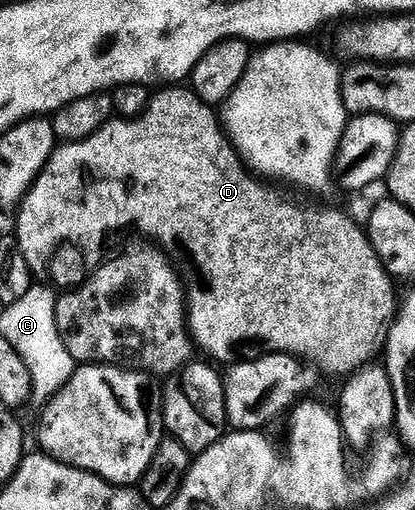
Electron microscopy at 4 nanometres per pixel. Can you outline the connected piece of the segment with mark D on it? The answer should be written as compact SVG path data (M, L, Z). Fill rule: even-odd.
M171 85L152 94L149 106L140 117L130 121L120 117L112 118L110 123L105 124L97 133L93 133L93 137L80 143L56 146L51 160L47 162L47 168L37 177L31 192L24 197L18 208L17 238L32 272L36 276L48 275L52 279L50 282L59 289L74 289L81 286L86 279L90 279L104 258L103 239L109 238L114 231L119 231L130 223L136 223L147 235L164 235L167 239L176 239L191 254L191 259L195 262L200 277L203 278L203 288L190 292L189 295L189 330L194 336L194 342L201 343L212 355L210 356L212 360L220 359L221 362L230 364L236 358L235 351L241 350L242 347L260 347L258 349L260 352L291 355L312 368L320 367L327 375L350 377L368 366L374 360L371 358L386 348L387 335L397 314L396 284L383 268L383 262L373 249L366 230L362 226L358 227L349 216L342 215L339 211L302 211L289 200L282 199L277 192L270 191L266 185L268 186L266 182L256 178L239 158L239 152L221 126L216 108L201 97L197 97L195 92L186 86Z

